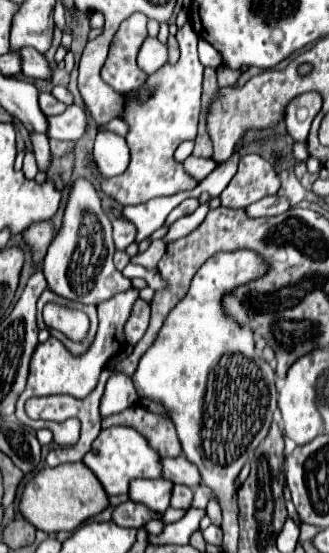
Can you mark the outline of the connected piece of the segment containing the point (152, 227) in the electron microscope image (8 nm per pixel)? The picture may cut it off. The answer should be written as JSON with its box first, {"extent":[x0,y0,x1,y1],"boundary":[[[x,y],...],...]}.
{"extent":[125,192,197,244],"boundary":[[[181,192],[167,198],[153,198],[147,204],[125,206],[125,218],[137,226],[135,242],[139,244],[143,238],[151,236],[157,228],[161,228],[169,216],[169,212],[187,196],[197,196],[193,192]]]}

